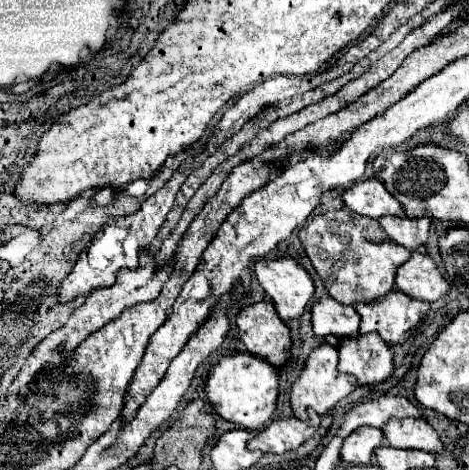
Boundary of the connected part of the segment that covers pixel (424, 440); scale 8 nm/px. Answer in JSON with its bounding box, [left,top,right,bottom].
[383,419,445,453]

